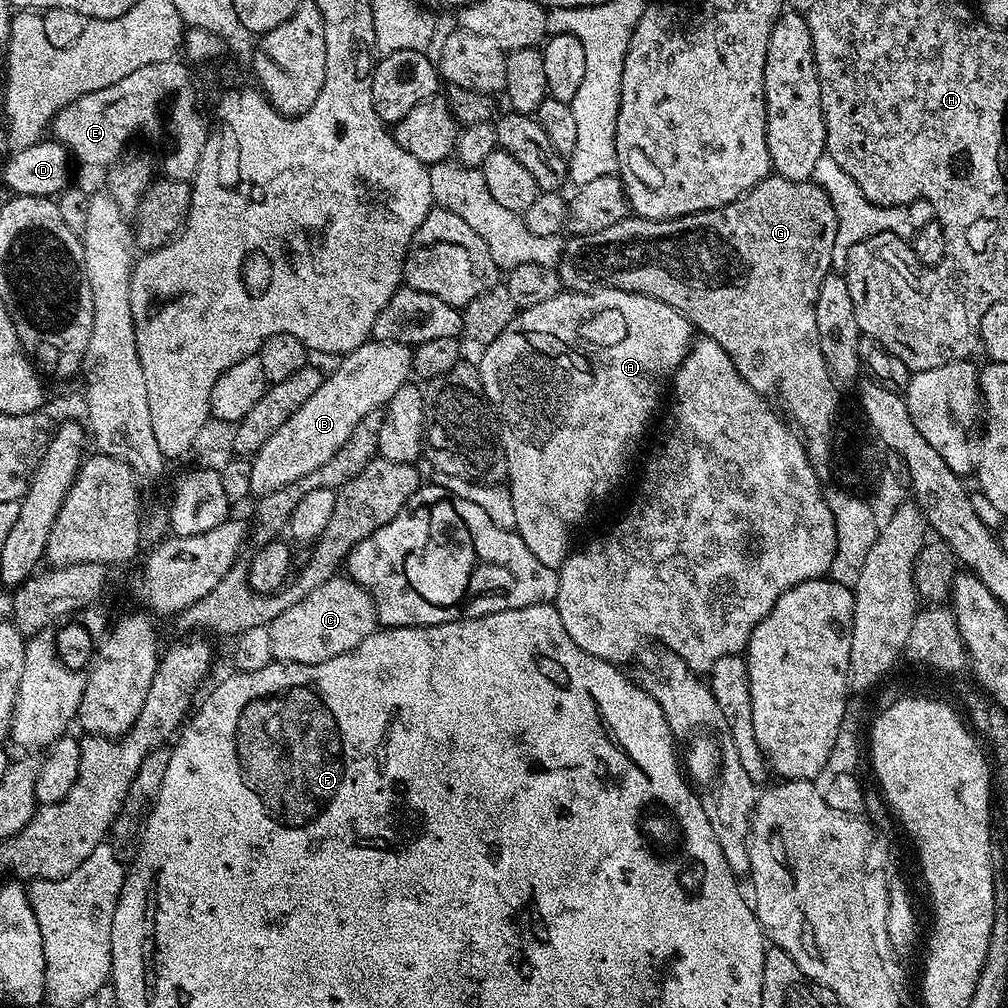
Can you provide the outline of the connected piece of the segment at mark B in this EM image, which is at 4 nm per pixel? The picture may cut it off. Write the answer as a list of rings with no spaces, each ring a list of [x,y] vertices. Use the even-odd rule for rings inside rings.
[[[373,339],[358,346],[353,352],[347,353],[341,359],[344,361],[332,373],[328,372],[323,377],[318,390],[314,391],[314,394],[307,398],[294,414],[290,414],[282,426],[270,434],[265,445],[258,450],[255,456],[251,457],[249,467],[251,495],[259,498],[282,490],[288,484],[310,474],[311,471],[318,470],[324,462],[329,461],[341,449],[343,442],[353,433],[354,426],[357,426],[362,418],[383,409],[388,400],[394,398],[396,391],[403,384],[409,383],[412,376],[412,354],[413,349],[409,345]]]

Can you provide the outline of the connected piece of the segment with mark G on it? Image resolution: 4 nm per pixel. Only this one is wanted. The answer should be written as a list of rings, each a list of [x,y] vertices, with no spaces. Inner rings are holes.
[[[772,174],[767,178],[760,181],[754,187],[747,189],[738,199],[730,201],[728,204],[723,204],[721,208],[707,208],[705,212],[691,212],[688,216],[680,216],[677,220],[644,220],[641,216],[635,214],[629,215],[627,218],[614,222],[614,226],[606,226],[606,230],[598,230],[594,234],[586,234],[585,236],[572,236],[571,238],[565,239],[563,241],[560,258],[558,261],[558,269],[560,268],[560,280],[565,289],[570,292],[595,292],[598,288],[613,288],[614,290],[620,290],[622,292],[637,292],[639,296],[649,296],[654,298],[658,302],[666,302],[666,306],[670,306],[674,310],[678,310],[678,314],[682,314],[688,319],[689,325],[693,329],[696,328],[703,334],[707,339],[718,342],[719,345],[726,344],[726,342],[750,342],[748,346],[756,346],[756,340],[802,340],[804,336],[804,323],[809,320],[810,312],[810,288],[808,292],[808,283],[812,280],[812,275],[816,272],[816,251],[820,248],[820,239],[824,236],[824,227],[828,224],[828,208],[830,212],[830,201],[828,198],[828,193],[824,191],[823,188],[817,186],[812,182],[805,182],[802,180],[787,180],[781,176]],[[742,264],[746,264],[746,277],[742,280],[734,283],[734,280],[738,280],[742,276]]]

